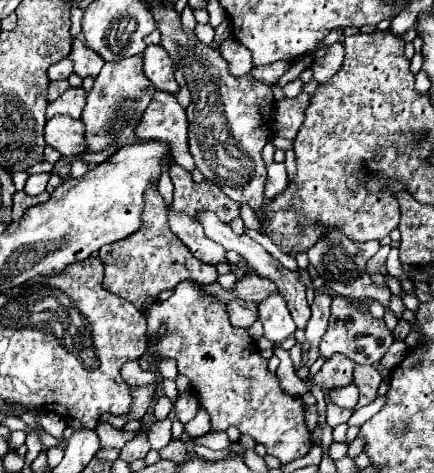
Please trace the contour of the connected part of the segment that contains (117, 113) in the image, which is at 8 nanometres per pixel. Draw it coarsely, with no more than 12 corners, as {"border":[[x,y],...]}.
{"border":[[142,55],[106,63],[82,123],[88,151],[134,141],[156,89]]}

